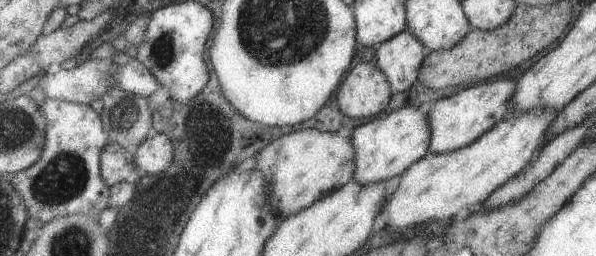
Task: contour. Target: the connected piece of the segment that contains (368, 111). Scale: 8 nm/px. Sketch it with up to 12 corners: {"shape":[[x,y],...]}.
{"shape":[[377,62],[358,63],[338,90],[352,118],[382,115],[393,88]]}

